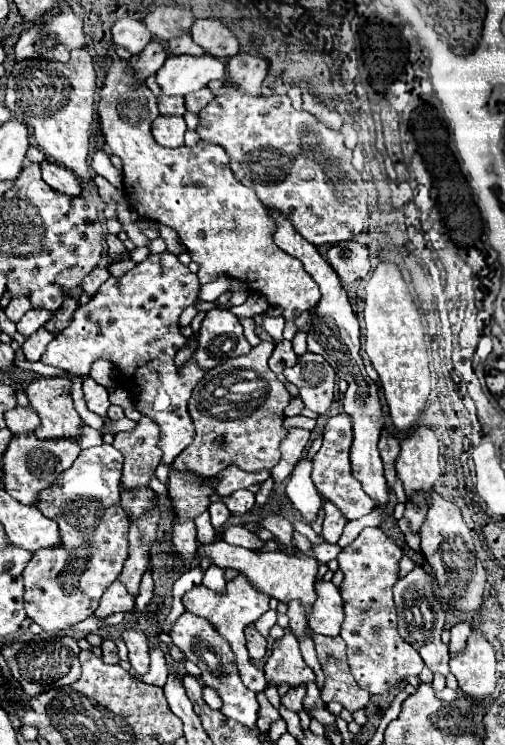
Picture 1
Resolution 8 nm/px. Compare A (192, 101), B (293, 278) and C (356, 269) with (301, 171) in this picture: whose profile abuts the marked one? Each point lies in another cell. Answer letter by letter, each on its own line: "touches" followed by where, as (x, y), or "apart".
A: touches (207, 104)
B: touches (232, 170)
C: touches (337, 242)

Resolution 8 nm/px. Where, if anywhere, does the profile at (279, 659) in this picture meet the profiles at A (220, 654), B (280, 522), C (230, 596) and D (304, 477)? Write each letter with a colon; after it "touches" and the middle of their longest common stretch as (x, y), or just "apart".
A: apart
B: apart
C: touches (265, 676)
D: apart

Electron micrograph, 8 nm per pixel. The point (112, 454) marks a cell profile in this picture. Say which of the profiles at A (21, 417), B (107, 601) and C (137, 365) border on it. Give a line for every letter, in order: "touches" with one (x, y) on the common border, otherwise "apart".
A: apart
B: touches (102, 595)
C: apart

